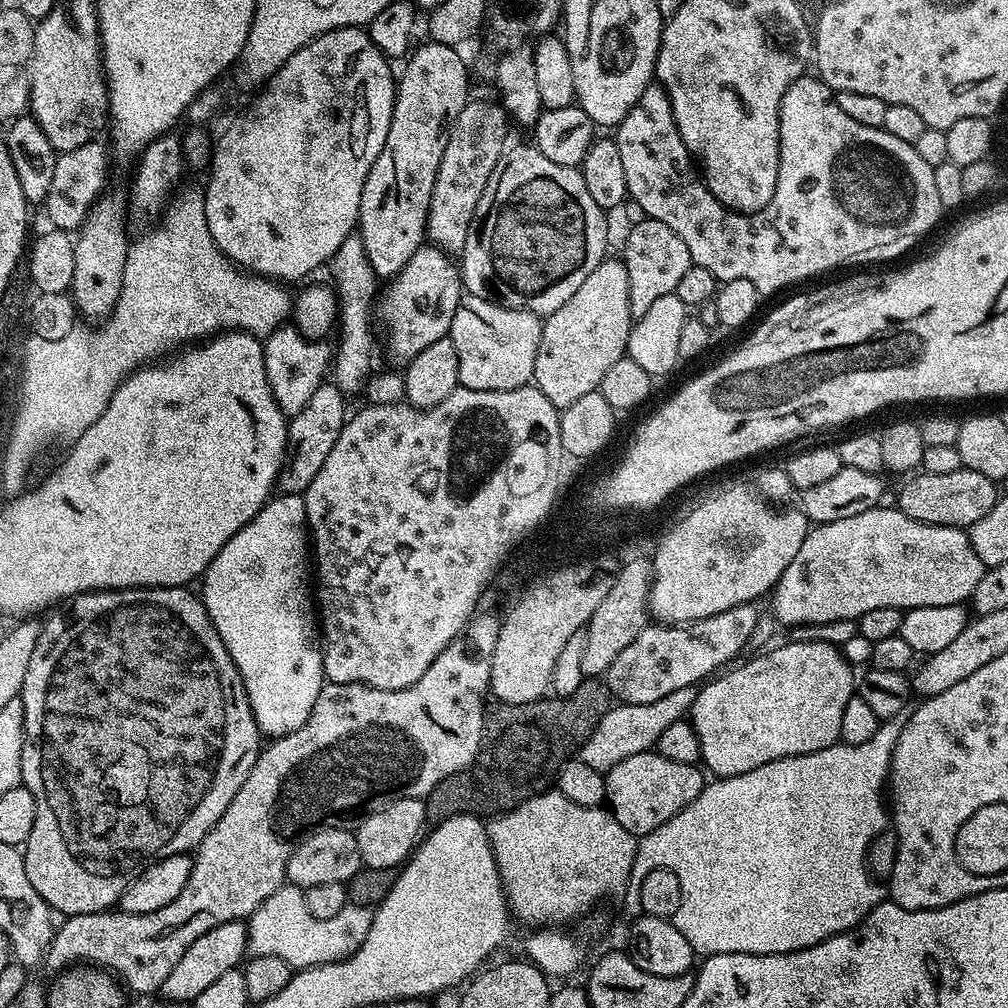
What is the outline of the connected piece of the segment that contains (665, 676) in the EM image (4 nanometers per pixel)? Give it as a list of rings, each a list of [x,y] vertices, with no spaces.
[[[755,603],[730,606],[730,610],[722,610],[722,614],[710,614],[710,618],[702,618],[689,624],[649,623],[638,634],[638,638],[634,638],[634,642],[626,646],[626,650],[622,650],[622,654],[618,654],[614,662],[610,662],[610,670],[606,674],[608,691],[626,704],[653,704],[674,690],[707,681],[713,674],[721,671],[724,663],[741,655],[751,631],[754,630],[758,615],[756,607]]]

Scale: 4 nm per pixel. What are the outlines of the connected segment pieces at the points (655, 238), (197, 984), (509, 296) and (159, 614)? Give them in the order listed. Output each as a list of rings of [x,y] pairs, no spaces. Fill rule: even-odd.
[[[644,219],[627,229],[622,259],[628,275],[628,301],[633,317],[646,314],[651,304],[663,296],[671,296],[676,291],[682,274],[690,270],[692,259],[686,242],[666,226],[661,220]]]
[[[243,920],[222,922],[222,926],[214,926],[214,930],[206,930],[202,938],[197,938],[192,945],[186,946],[186,954],[178,958],[174,970],[170,970],[166,982],[162,982],[159,995],[166,1000],[176,1000],[181,1006],[185,1005],[187,1000],[194,1002],[198,994],[202,994],[202,990],[207,990],[216,979],[222,978],[226,970],[240,968],[247,952],[247,923]]]
[[[531,143],[514,144],[505,147],[502,158],[498,158],[498,166],[494,166],[494,174],[490,174],[486,182],[486,190],[482,190],[482,198],[478,198],[478,210],[474,210],[474,218],[466,234],[466,246],[462,253],[462,288],[467,295],[495,300],[508,308],[524,308],[535,316],[547,318],[554,314],[554,310],[558,310],[558,306],[568,301],[574,290],[578,290],[578,286],[582,286],[582,282],[586,282],[586,278],[590,278],[593,270],[606,259],[607,252],[604,251],[608,248],[608,220],[604,217],[607,216],[605,209],[600,208],[598,202],[594,202],[594,198],[590,198],[586,191],[586,182],[579,167],[558,166],[558,162],[550,162],[550,158],[546,158],[546,154],[539,152]]]
[[[185,586],[183,588],[109,588],[106,592],[84,592],[81,596],[73,596],[71,600],[61,603],[51,613],[53,616],[48,621],[46,619],[43,621],[40,636],[36,639],[34,646],[34,654],[30,654],[30,666],[26,666],[26,682],[22,682],[22,690],[19,695],[24,711],[24,741],[21,743],[20,778],[23,787],[28,788],[30,794],[34,794],[34,802],[36,803],[34,830],[30,830],[30,838],[22,845],[22,853],[26,877],[53,912],[61,912],[69,917],[78,914],[90,914],[91,912],[109,911],[119,901],[120,895],[126,890],[126,886],[130,886],[132,879],[143,868],[147,868],[148,865],[164,856],[173,856],[179,852],[188,854],[199,848],[202,838],[206,838],[206,834],[214,826],[214,822],[218,822],[218,818],[222,818],[222,814],[226,814],[226,806],[230,806],[230,802],[234,802],[234,794],[238,794],[238,790],[242,790],[242,782],[246,782],[250,770],[254,770],[254,762],[260,757],[262,733],[252,713],[250,698],[246,694],[246,686],[242,682],[242,674],[238,670],[234,658],[230,658],[218,630],[214,630],[214,622],[210,622],[210,614],[206,614],[206,606],[203,600],[195,591],[191,592],[192,590],[191,587]]]

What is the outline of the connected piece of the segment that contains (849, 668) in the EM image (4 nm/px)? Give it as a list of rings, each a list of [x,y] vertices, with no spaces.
[[[792,640],[787,643],[782,645],[781,648],[774,649],[773,652],[768,650],[763,654],[753,656],[752,659],[747,659],[740,669],[734,669],[732,673],[723,673],[709,679],[701,687],[697,698],[694,699],[694,704],[690,711],[690,722],[698,734],[700,758],[703,767],[709,773],[712,771],[711,775],[713,777],[719,778],[721,776],[746,774],[746,770],[758,770],[758,766],[762,766],[766,762],[810,754],[814,750],[822,750],[826,746],[830,746],[840,740],[842,710],[846,710],[846,702],[850,702],[850,698],[854,695],[854,676],[852,680],[853,665],[849,664],[848,660],[844,657],[843,651],[835,644],[827,644],[821,640]]]

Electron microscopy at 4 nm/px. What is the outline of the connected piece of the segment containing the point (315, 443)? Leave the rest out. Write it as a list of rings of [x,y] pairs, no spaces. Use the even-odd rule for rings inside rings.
[[[325,382],[314,390],[314,395],[298,414],[288,420],[288,447],[284,457],[284,466],[278,477],[278,488],[284,494],[302,494],[314,482],[314,474],[322,470],[322,462],[338,442],[338,434],[342,434],[342,426],[346,419],[344,412],[345,393],[335,383]]]

